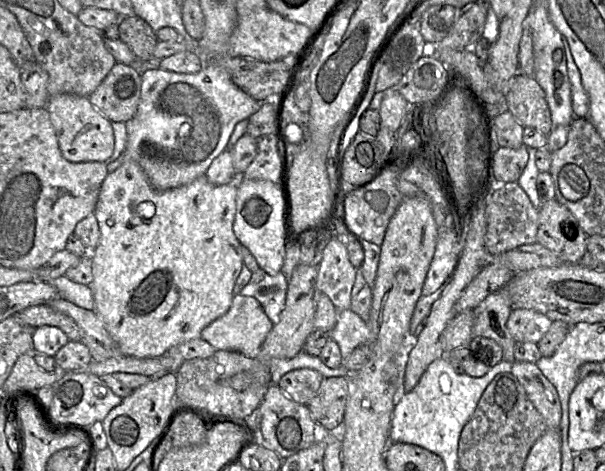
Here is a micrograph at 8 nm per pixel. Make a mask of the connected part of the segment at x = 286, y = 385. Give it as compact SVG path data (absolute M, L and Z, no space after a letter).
M296 369L284 374L277 385L293 401L307 405L313 399L324 377L313 369Z

